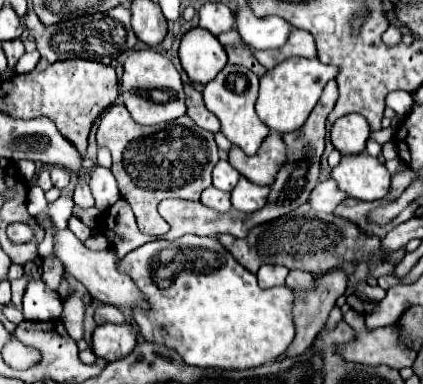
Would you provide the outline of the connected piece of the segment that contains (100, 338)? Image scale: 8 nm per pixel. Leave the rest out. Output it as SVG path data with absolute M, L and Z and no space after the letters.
M124 321L122 325L114 325L114 323L100 325L92 335L94 355L106 361L118 361L130 355L136 343L138 343L138 331L128 321Z

